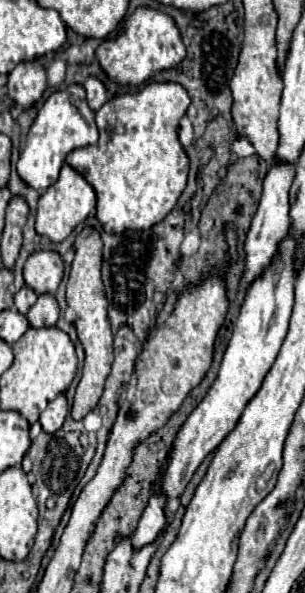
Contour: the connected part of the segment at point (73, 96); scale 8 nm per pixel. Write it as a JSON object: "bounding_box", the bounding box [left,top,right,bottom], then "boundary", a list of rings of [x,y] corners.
{"bounding_box":[16,84,98,194],"boundary":[[[72,84],[64,90],[54,92],[44,106],[40,108],[36,120],[30,126],[30,132],[26,136],[26,148],[22,150],[18,162],[16,162],[16,172],[18,176],[34,190],[40,194],[46,192],[56,180],[58,172],[66,160],[66,156],[74,148],[84,148],[92,146],[98,142],[98,130],[94,122],[94,112],[86,104],[86,94],[84,88],[78,84]]]}

